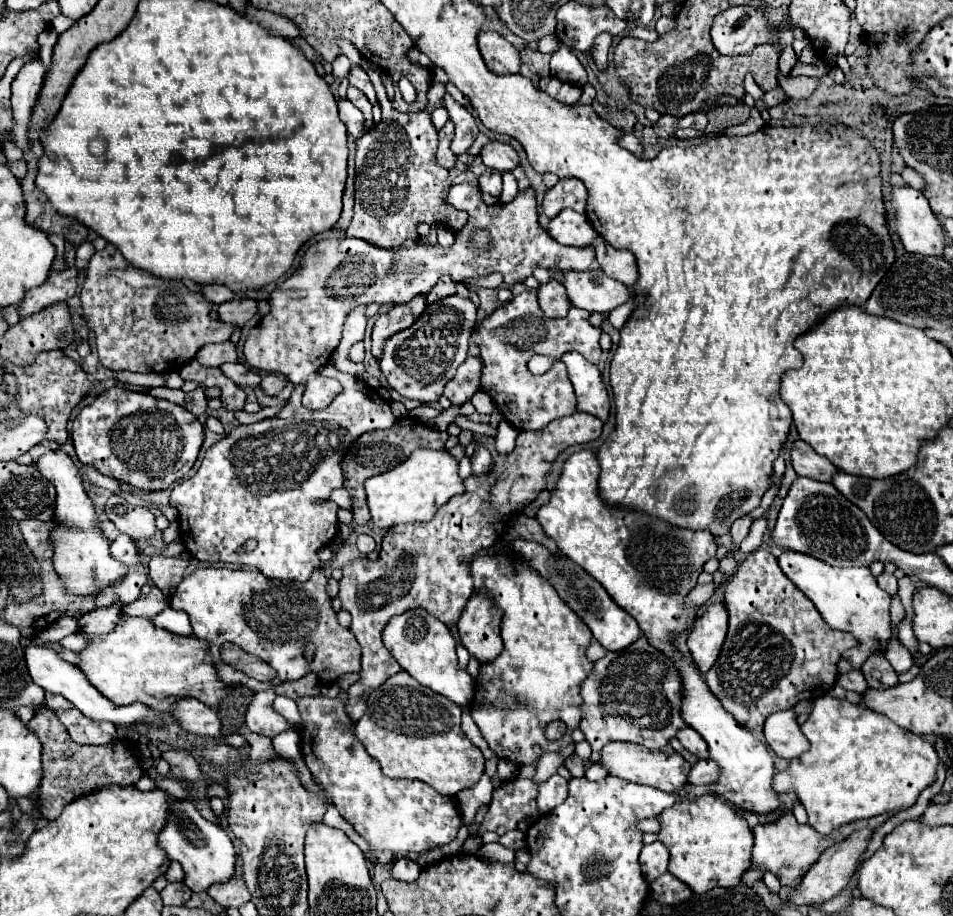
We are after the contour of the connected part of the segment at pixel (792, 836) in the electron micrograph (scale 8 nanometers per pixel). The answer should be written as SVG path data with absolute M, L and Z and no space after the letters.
M786 812L784 816L780 816L776 822L770 822L770 824L760 824L754 828L754 852L752 852L752 862L754 866L756 864L762 864L764 870L768 872L774 872L782 886L790 886L790 888L796 888L800 884L800 880L804 878L804 874L810 870L810 866L814 862L818 862L820 854L832 846L834 842L840 842L844 838L848 838L852 832L856 830L862 830L862 828L870 828L870 830L876 830L880 828L888 818L892 818L896 812L888 812L888 814L880 814L880 816L874 816L870 820L858 820L858 822L852 822L848 824L848 832L846 828L840 828L836 830L836 834L830 834L830 836L824 836L824 834L816 834L816 830L812 826L800 826L794 818L792 812Z

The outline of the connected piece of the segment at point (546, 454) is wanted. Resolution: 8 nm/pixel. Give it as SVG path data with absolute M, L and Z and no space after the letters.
M574 412L572 416L556 418L538 432L520 432L516 448L510 454L500 454L488 474L470 476L464 480L466 494L454 496L446 506L438 510L430 522L396 524L384 536L384 554L372 562L366 556L348 562L340 580L342 608L352 614L352 626L356 640L362 646L362 680L348 688L346 712L356 722L366 712L364 692L378 688L390 676L400 672L400 664L382 644L382 630L392 616L406 610L422 608L454 628L470 594L474 582L470 580L470 564L474 554L490 548L500 536L508 520L534 502L546 488L546 474L550 464L562 450L574 444L586 444L598 440L602 434L602 422L596 416Z

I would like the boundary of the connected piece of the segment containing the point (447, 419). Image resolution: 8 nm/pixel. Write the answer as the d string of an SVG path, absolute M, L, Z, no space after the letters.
M450 406L448 410L440 412L440 414L432 420L432 426L436 426L438 430L446 430L446 428L448 428L448 424L450 424L456 416L458 416L458 406Z

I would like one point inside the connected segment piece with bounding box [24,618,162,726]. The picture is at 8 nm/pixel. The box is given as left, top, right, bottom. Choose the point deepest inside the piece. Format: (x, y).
(48, 670)

